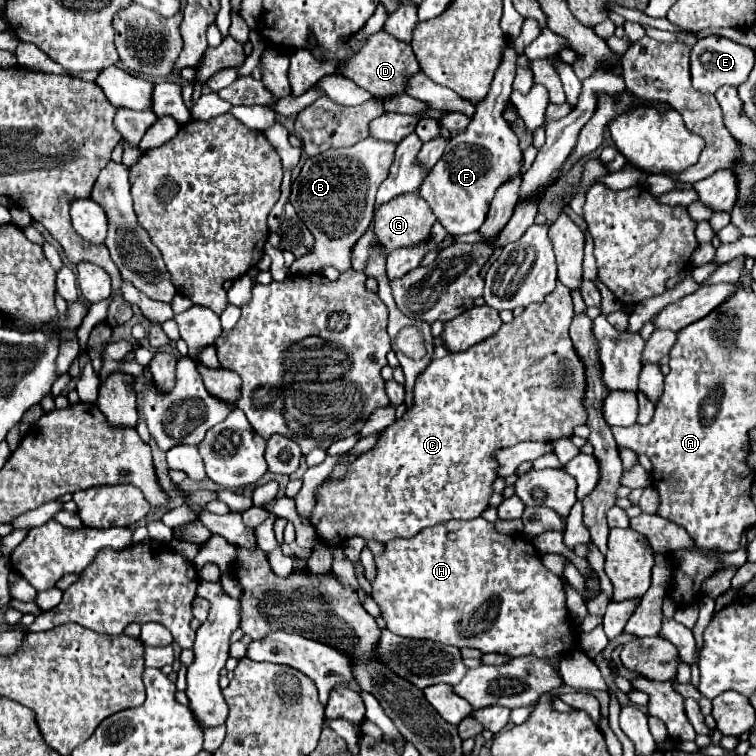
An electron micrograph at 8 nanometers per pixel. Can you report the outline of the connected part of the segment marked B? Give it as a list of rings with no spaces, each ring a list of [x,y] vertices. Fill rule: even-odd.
[[[366,138],[354,146],[328,150],[312,156],[300,168],[292,182],[290,202],[302,216],[304,224],[314,234],[314,248],[296,259],[289,267],[291,274],[314,274],[324,266],[334,266],[338,272],[350,270],[350,256],[356,240],[366,232],[374,216],[374,200],[378,186],[386,180],[388,168],[394,162],[396,144]]]

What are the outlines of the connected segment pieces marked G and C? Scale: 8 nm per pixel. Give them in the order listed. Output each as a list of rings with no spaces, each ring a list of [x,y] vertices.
[[[402,194],[376,212],[376,236],[382,246],[392,252],[396,248],[414,248],[430,238],[436,222],[434,212],[422,196]]]
[[[558,282],[558,288],[542,304],[530,304],[510,324],[502,324],[500,332],[488,340],[466,352],[434,360],[416,380],[414,406],[382,432],[370,452],[358,456],[348,466],[344,478],[336,480],[328,476],[316,488],[316,506],[310,512],[310,522],[322,542],[336,548],[338,538],[360,536],[386,544],[394,538],[412,538],[438,522],[478,518],[488,508],[492,496],[492,482],[498,468],[494,460],[496,450],[524,440],[554,442],[568,438],[574,426],[586,424],[588,414],[582,406],[586,388],[584,364],[576,356],[568,336],[572,316],[570,290]]]

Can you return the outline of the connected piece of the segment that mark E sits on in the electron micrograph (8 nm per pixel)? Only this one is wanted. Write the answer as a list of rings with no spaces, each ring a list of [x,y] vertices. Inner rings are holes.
[[[708,36],[694,44],[690,64],[692,64],[692,86],[696,90],[714,94],[720,86],[738,88],[742,82],[748,80],[748,74],[754,68],[754,50],[722,36]]]

